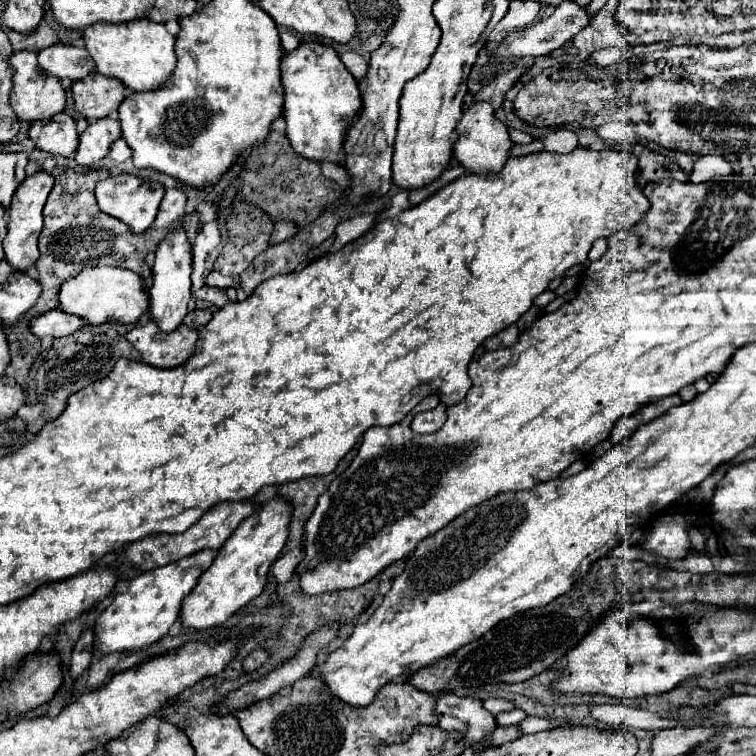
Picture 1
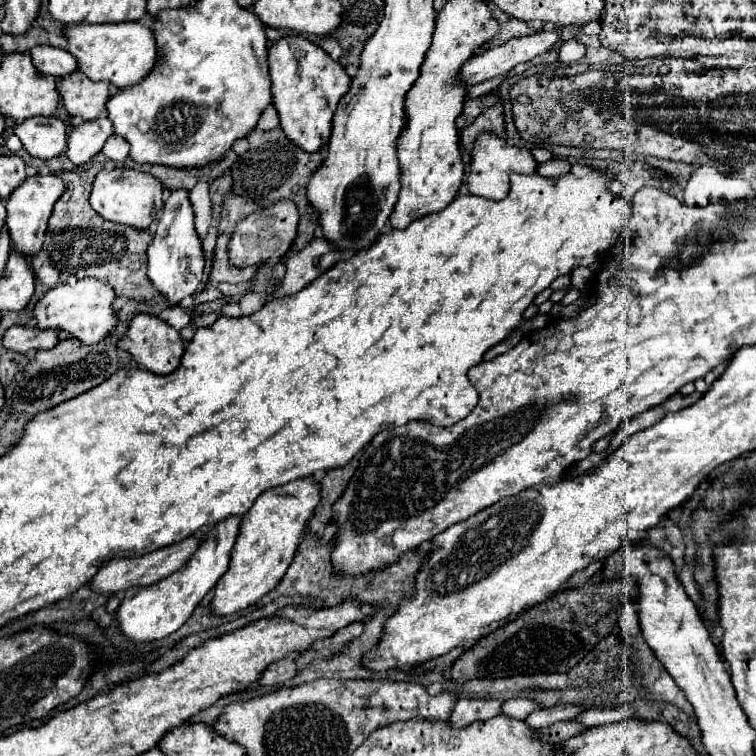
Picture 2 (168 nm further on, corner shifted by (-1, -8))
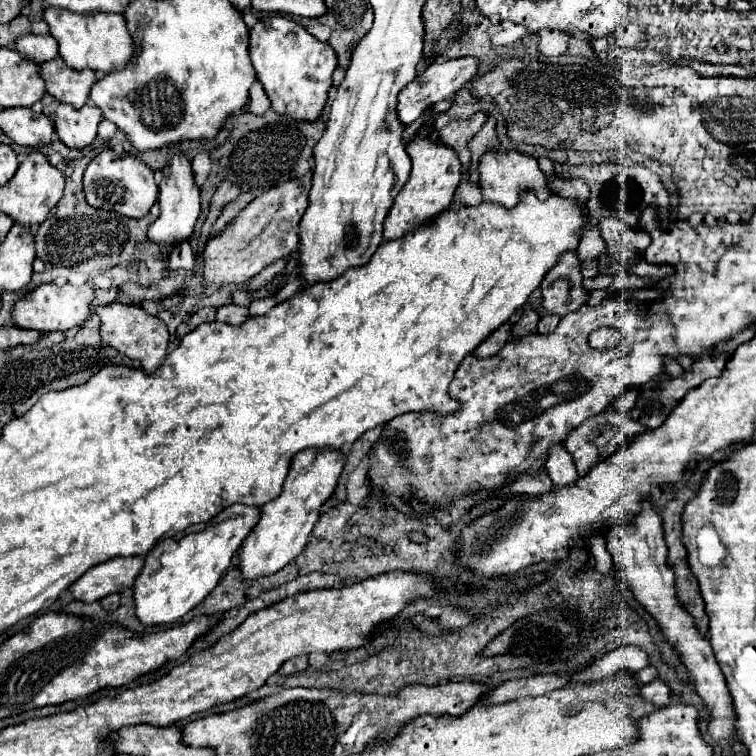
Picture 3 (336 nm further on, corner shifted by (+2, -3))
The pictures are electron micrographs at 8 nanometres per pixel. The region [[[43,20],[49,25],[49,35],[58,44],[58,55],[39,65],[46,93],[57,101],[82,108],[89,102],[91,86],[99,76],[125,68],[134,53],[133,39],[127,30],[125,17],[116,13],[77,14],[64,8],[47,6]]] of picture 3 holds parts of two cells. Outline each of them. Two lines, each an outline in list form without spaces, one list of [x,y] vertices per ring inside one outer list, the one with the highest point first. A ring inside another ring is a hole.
[[[47,6],[43,20],[49,25],[49,35],[58,44],[58,55],[74,70],[92,70],[98,76],[125,68],[134,53],[133,39],[127,30],[125,17],[116,13],[77,14],[64,8]]]
[[[59,55],[40,64],[39,75],[43,78],[46,93],[54,96],[59,103],[63,102],[78,109],[89,102],[91,86],[99,77],[92,70],[74,70],[64,64]]]

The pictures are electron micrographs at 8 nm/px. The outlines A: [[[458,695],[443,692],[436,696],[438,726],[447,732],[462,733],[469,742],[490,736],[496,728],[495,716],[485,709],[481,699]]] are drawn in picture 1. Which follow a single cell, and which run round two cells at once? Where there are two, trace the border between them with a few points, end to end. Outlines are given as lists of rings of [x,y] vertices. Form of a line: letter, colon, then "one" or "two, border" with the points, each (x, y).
A: one

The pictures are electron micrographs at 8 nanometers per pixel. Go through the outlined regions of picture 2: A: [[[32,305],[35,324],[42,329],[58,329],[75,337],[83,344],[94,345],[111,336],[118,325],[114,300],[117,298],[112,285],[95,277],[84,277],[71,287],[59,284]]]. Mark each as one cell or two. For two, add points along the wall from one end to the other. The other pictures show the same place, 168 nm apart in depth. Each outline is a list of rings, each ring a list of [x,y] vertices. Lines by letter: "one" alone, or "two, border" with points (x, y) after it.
A: one

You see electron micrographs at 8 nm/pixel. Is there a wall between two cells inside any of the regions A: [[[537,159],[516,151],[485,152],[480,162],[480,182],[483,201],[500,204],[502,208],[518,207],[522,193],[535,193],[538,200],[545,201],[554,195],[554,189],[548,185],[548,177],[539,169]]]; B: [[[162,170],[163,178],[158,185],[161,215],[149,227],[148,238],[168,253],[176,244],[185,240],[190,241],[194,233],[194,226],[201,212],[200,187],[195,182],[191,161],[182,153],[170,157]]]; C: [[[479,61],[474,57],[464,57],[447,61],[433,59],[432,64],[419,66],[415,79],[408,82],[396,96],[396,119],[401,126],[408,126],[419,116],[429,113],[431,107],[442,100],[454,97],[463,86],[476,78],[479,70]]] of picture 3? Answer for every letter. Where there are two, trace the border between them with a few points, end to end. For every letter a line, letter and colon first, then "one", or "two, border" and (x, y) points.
A: one
B: one
C: one

